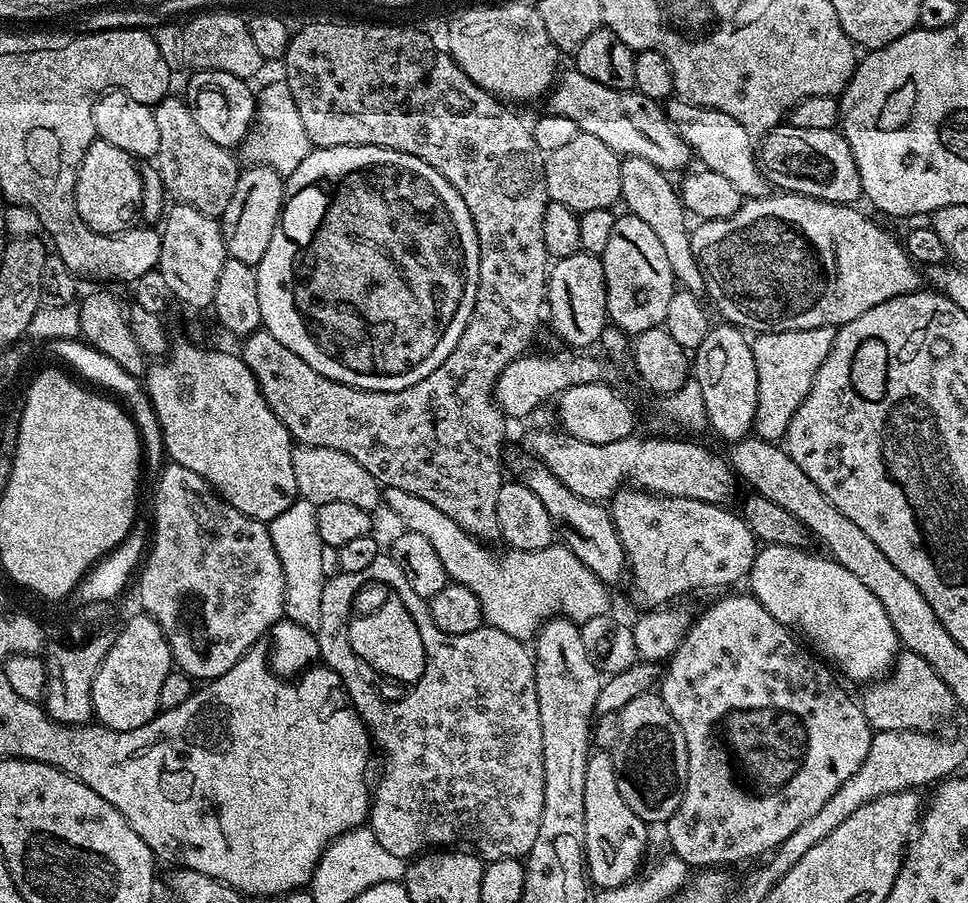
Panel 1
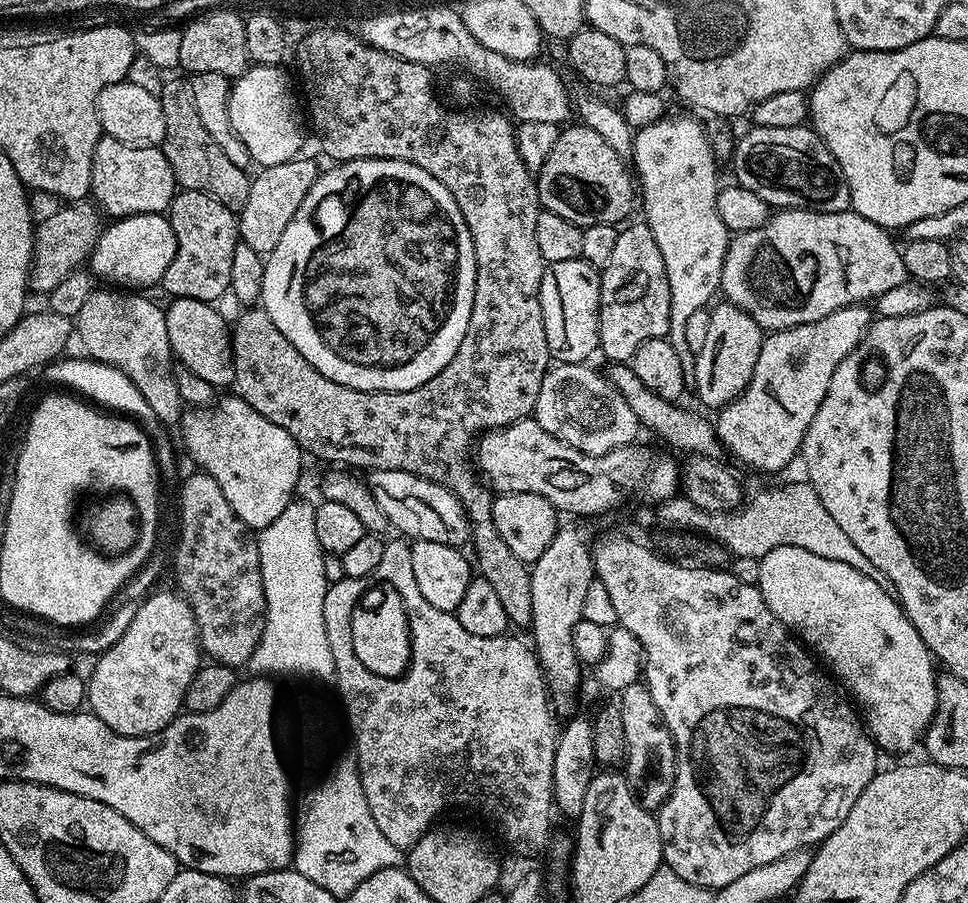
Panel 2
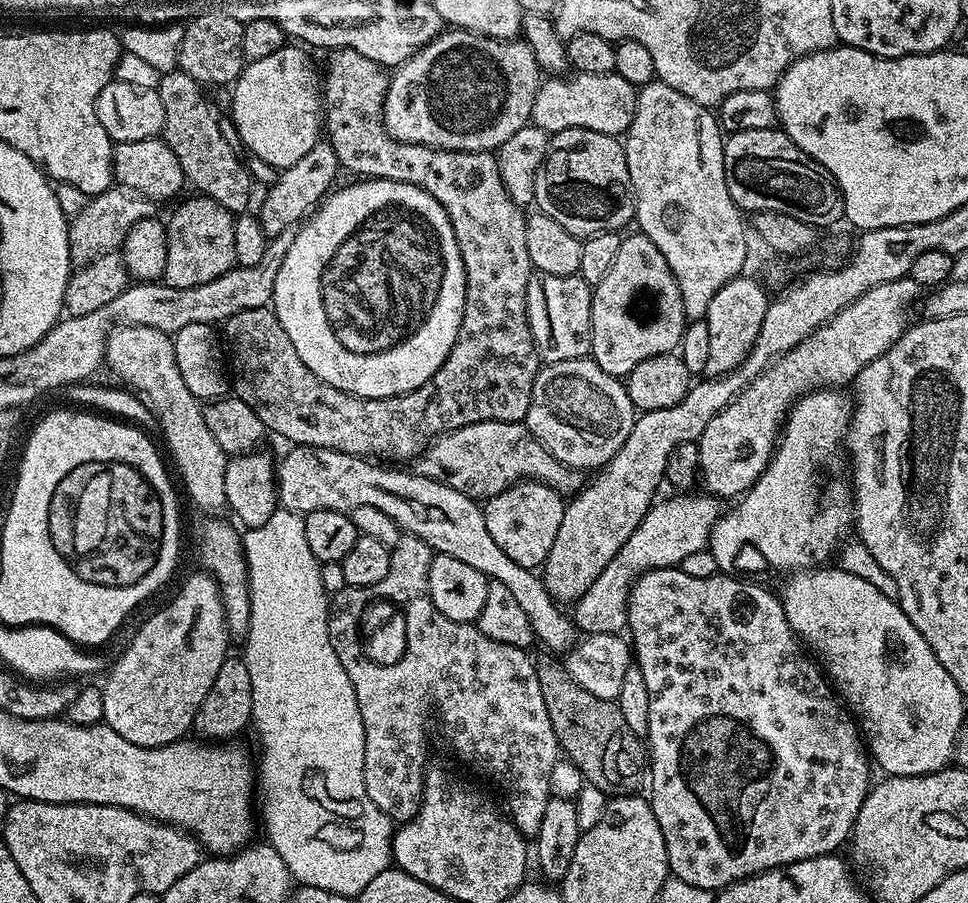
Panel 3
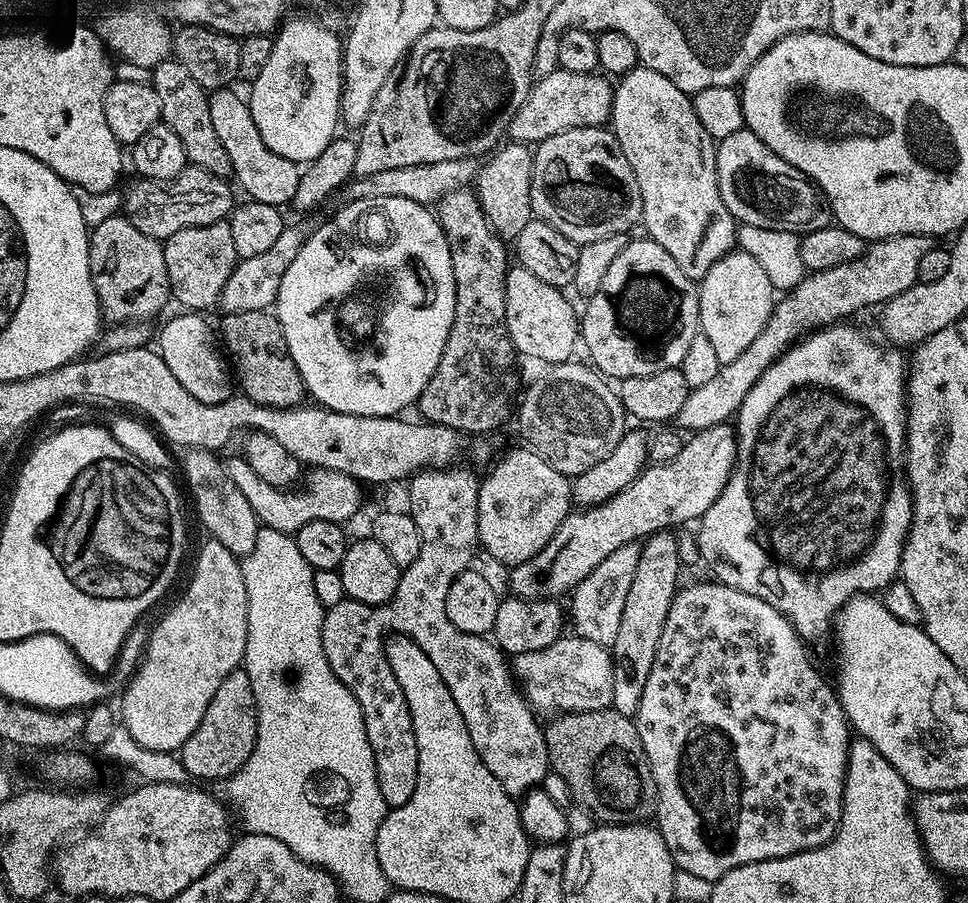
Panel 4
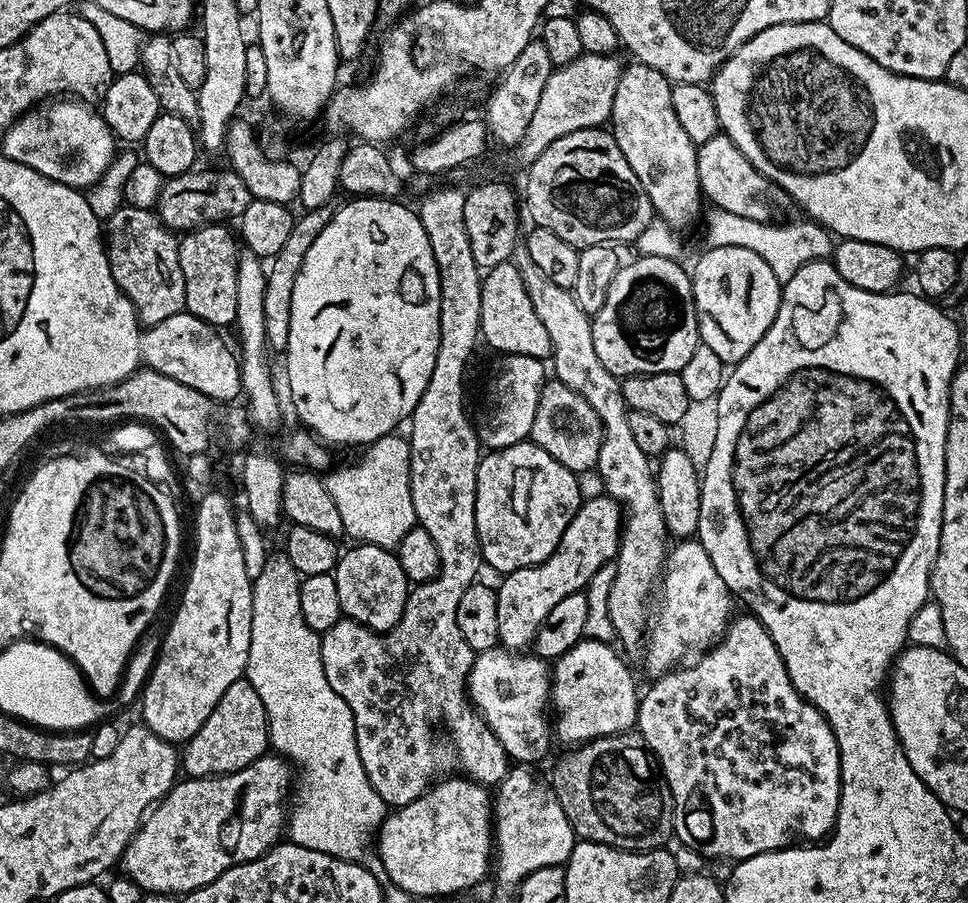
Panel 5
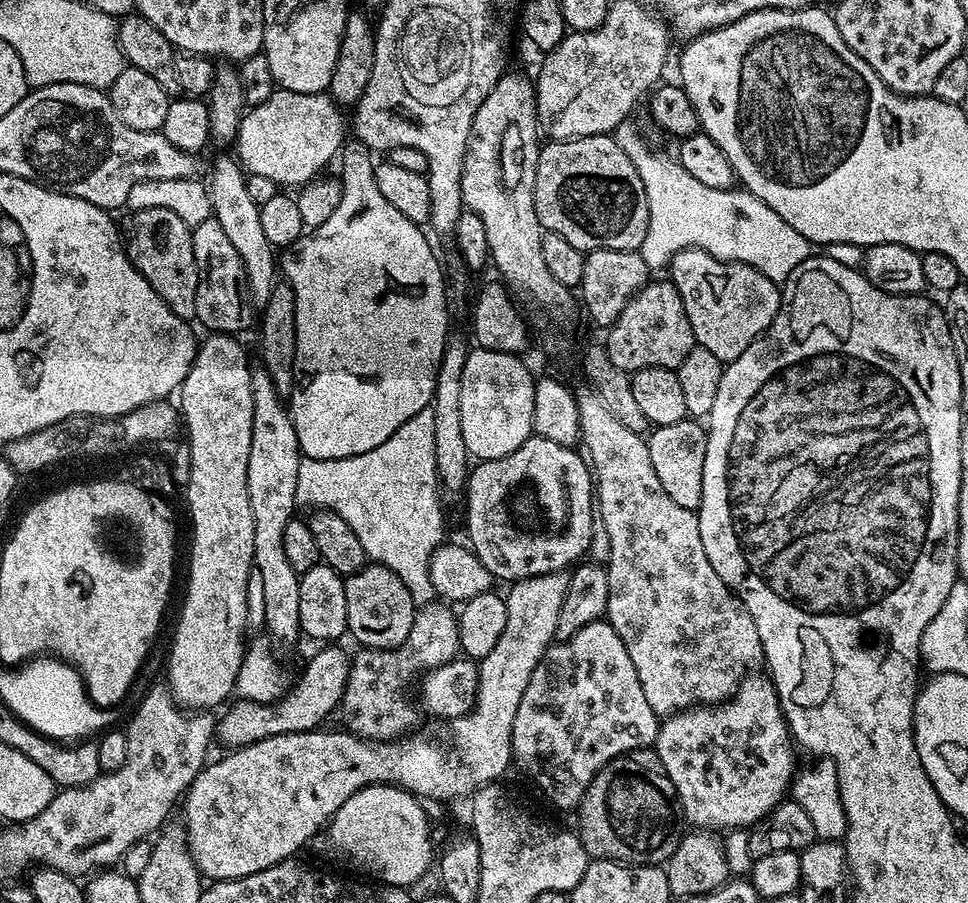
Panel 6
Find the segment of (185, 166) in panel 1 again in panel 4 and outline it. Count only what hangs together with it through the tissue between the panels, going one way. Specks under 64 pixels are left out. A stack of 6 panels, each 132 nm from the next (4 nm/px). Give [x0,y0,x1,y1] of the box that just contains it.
[150,58,231,177]

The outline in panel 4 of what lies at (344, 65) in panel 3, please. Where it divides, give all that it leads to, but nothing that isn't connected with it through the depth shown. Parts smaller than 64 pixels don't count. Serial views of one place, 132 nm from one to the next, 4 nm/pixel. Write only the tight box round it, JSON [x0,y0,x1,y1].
[222,187,518,430]

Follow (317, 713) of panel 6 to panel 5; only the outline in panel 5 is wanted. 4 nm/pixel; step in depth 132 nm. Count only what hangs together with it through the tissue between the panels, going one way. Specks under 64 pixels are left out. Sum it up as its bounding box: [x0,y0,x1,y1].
[182,678,269,777]

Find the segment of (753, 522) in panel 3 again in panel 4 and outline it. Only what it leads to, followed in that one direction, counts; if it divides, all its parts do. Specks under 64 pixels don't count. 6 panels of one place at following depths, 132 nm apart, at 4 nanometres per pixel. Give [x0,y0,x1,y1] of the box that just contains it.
[694,322,912,642]

